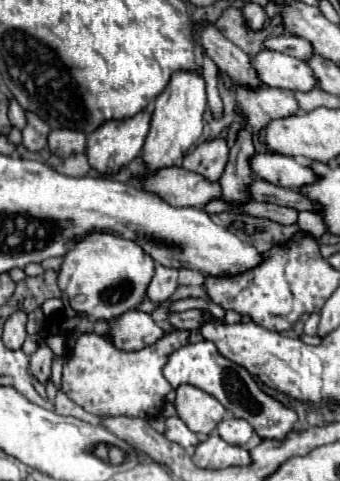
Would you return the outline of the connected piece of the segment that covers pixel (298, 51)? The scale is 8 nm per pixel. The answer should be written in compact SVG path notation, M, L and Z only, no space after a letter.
M271 34L263 42L263 46L269 50L277 50L277 52L295 56L299 60L307 60L313 54L313 48L311 48L311 44L307 44L307 40L297 38L297 36L287 36L287 34L279 34L279 36Z

